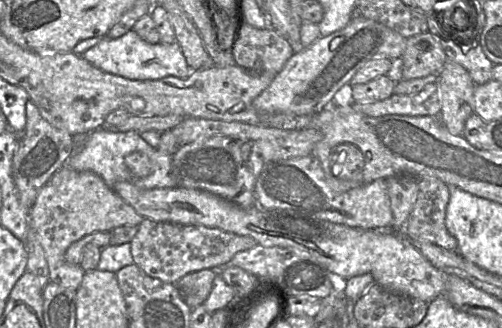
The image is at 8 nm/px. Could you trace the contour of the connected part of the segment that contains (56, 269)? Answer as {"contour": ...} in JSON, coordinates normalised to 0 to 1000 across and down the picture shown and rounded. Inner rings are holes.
{"contour":[[[129,500],[78,579],[58,649],[58,689],[70,704],[86,756],[96,805],[96,857],[151,884],[169,829],[157,805],[143,805],[131,796],[129,768],[133,756],[173,713],[193,704],[219,707],[243,686],[277,686],[285,668],[287,662],[253,622],[225,573],[213,567],[199,537],[177,521],[151,521]]]}

